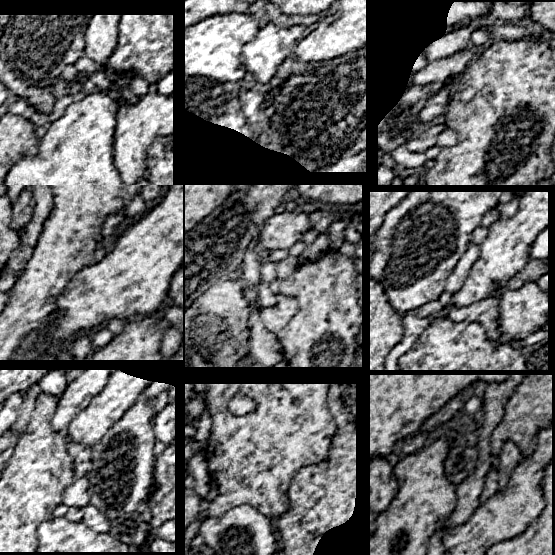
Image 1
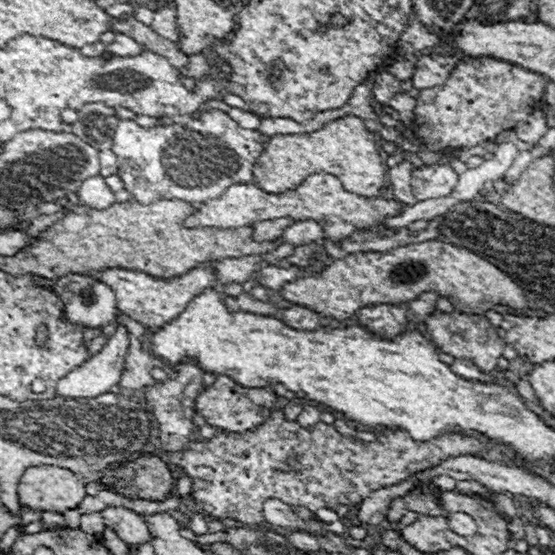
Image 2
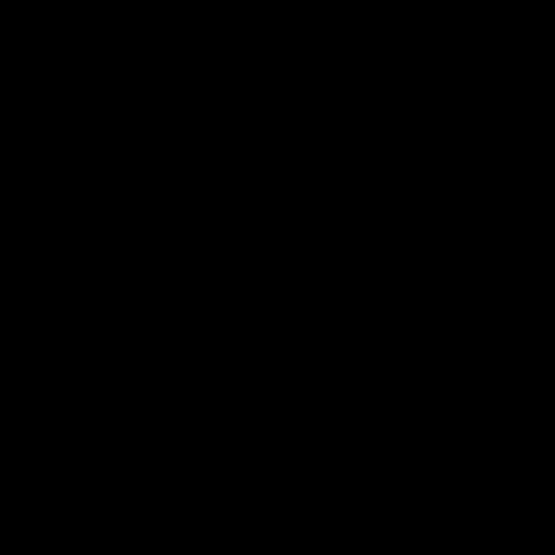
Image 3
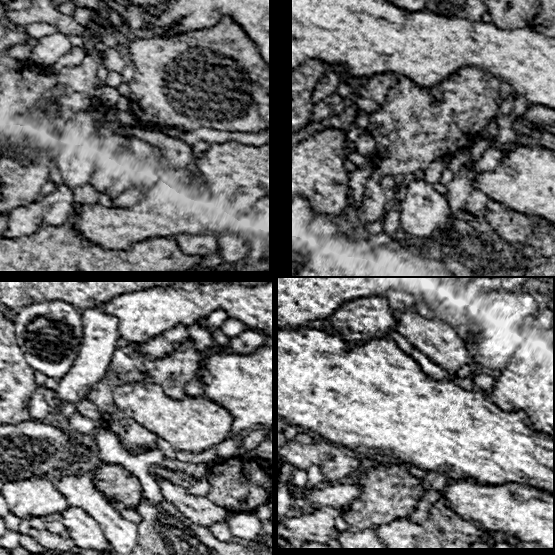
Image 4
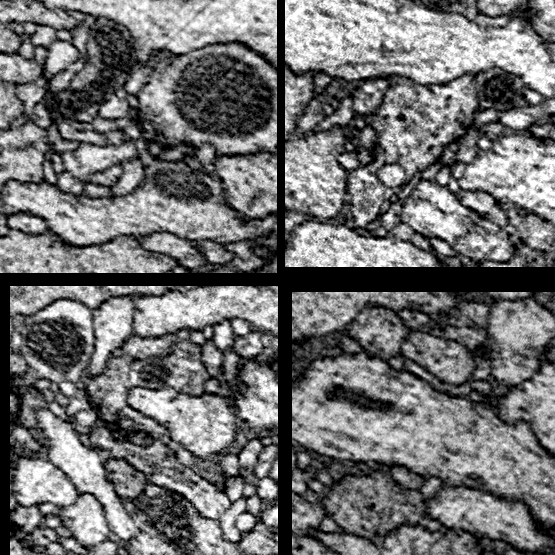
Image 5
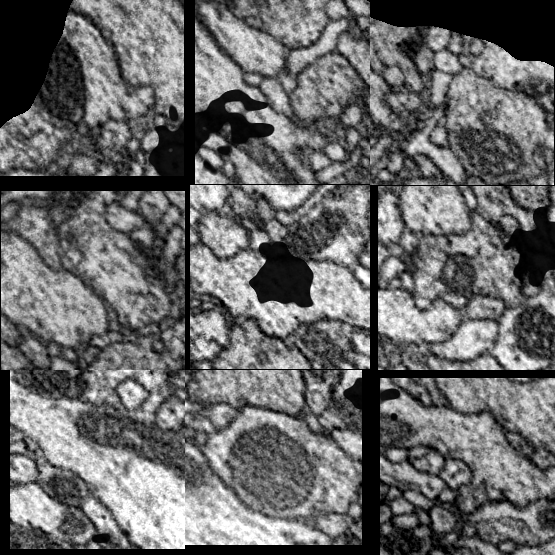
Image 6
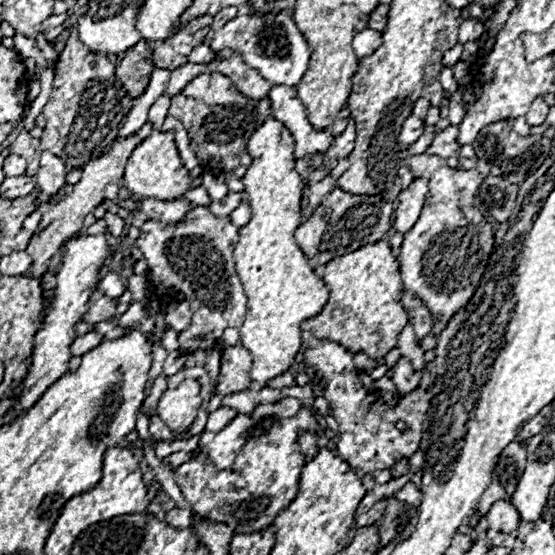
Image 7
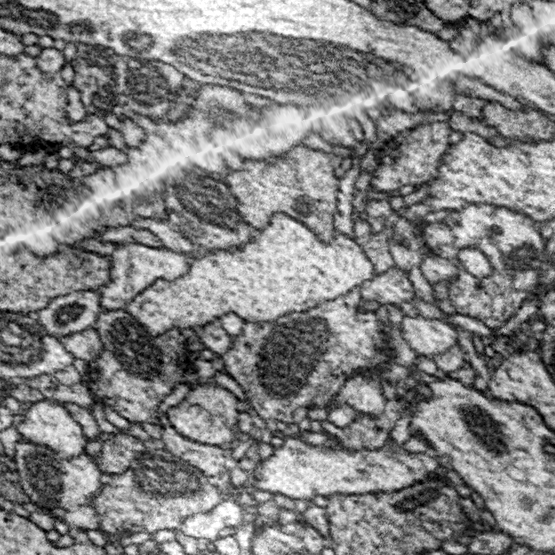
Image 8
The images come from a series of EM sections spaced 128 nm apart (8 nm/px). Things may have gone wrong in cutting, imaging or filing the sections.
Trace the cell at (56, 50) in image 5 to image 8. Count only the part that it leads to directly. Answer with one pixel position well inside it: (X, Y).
(51, 61)

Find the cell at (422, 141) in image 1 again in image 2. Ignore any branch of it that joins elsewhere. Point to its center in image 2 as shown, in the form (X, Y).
(276, 513)

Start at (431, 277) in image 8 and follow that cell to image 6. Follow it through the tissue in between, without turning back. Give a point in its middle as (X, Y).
(123, 219)

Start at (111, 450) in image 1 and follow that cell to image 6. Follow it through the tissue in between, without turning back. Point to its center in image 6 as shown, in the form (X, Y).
(496, 520)

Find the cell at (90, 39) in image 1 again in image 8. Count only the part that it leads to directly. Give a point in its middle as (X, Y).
(134, 267)

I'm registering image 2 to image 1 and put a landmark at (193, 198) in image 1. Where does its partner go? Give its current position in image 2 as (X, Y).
(448, 268)

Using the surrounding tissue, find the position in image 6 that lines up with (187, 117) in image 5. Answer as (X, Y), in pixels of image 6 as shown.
(311, 466)

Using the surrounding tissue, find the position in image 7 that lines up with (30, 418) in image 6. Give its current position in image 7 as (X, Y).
(446, 526)

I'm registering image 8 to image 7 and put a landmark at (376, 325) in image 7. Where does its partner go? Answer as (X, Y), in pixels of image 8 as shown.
(308, 166)

